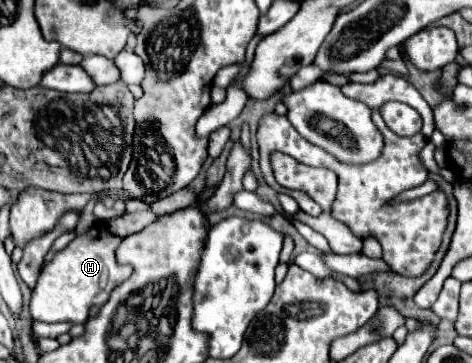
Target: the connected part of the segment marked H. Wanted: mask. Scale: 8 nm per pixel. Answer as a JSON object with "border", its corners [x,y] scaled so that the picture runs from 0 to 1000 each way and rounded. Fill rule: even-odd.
{"border":[[[201,617],[189,639],[150,661],[117,711],[87,744],[83,771],[66,804],[61,860],[87,887],[150,887],[176,893],[193,843],[214,843],[244,782],[256,782],[278,755],[278,738],[252,733],[244,716],[244,683],[256,656],[227,639],[222,617]]]}

